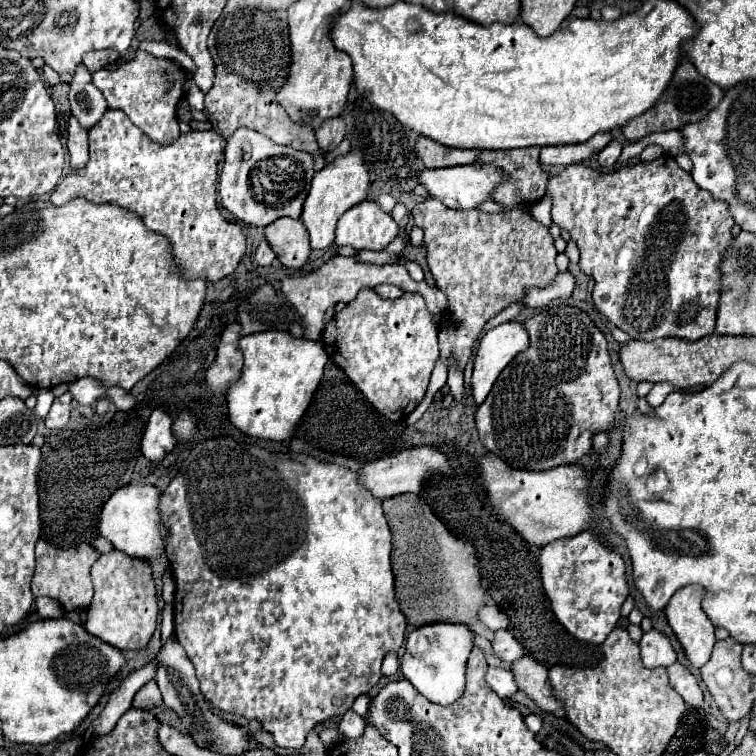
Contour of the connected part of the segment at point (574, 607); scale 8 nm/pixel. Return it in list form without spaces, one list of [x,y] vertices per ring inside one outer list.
[[[581,532],[547,544],[539,554],[539,564],[543,588],[555,618],[575,638],[589,644],[603,644],[617,626],[621,604],[629,594],[623,558],[605,546],[595,534]]]

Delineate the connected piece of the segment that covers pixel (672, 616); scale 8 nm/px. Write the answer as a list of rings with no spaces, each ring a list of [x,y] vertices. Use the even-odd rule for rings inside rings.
[[[697,584],[685,586],[685,588],[675,592],[675,596],[671,598],[671,602],[669,602],[667,610],[665,610],[667,622],[673,628],[677,640],[683,646],[685,656],[687,656],[687,660],[689,660],[689,664],[693,668],[701,668],[711,658],[713,644],[715,644],[715,626],[713,626],[713,622],[707,618],[707,614],[701,608],[703,594],[705,594],[705,590],[701,586],[697,586]]]

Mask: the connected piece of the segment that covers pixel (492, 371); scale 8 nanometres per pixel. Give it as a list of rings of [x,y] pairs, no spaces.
[[[505,322],[493,330],[487,330],[475,352],[475,366],[471,376],[473,400],[479,406],[485,402],[493,382],[501,370],[515,358],[517,352],[529,346],[529,336],[519,322]]]

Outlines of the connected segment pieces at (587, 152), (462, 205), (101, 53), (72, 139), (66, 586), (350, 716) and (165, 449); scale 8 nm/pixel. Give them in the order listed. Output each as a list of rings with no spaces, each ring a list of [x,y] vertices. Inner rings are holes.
[[[605,132],[605,134],[595,134],[593,138],[589,138],[589,142],[581,142],[581,144],[547,146],[547,148],[541,148],[541,162],[545,166],[579,164],[579,162],[585,162],[587,158],[591,158],[593,154],[601,152],[601,148],[605,148],[611,140],[613,140],[613,134]]]
[[[451,166],[451,168],[425,168],[419,174],[419,184],[427,188],[427,192],[441,200],[447,208],[453,210],[473,210],[477,208],[485,198],[491,198],[491,192],[503,182],[503,174],[495,166]]]
[[[93,50],[89,54],[85,54],[83,58],[83,64],[89,68],[89,72],[95,72],[95,70],[101,70],[113,62],[117,62],[119,54],[115,50]]]
[[[71,116],[69,118],[69,142],[67,142],[67,150],[71,156],[71,168],[83,168],[87,164],[89,158],[89,142],[87,142],[87,128],[79,126],[77,118]]]
[[[45,540],[37,542],[37,568],[31,582],[31,592],[35,598],[39,596],[51,596],[55,600],[59,600],[65,610],[75,610],[75,608],[87,608],[91,604],[91,576],[89,576],[89,568],[93,566],[93,562],[63,562],[63,550],[71,550],[71,548],[55,548],[51,544],[47,544]],[[51,550],[51,552],[47,552]],[[47,576],[47,580],[45,580]]]
[[[349,710],[343,718],[341,718],[341,730],[339,730],[339,742],[343,740],[355,740],[359,736],[363,736],[363,718],[359,714],[355,714],[353,710]]]
[[[153,410],[141,440],[141,454],[151,462],[161,462],[175,446],[177,440],[173,438],[171,416],[163,410]]]

